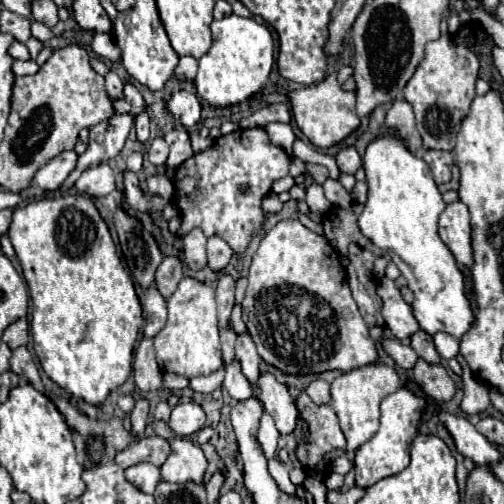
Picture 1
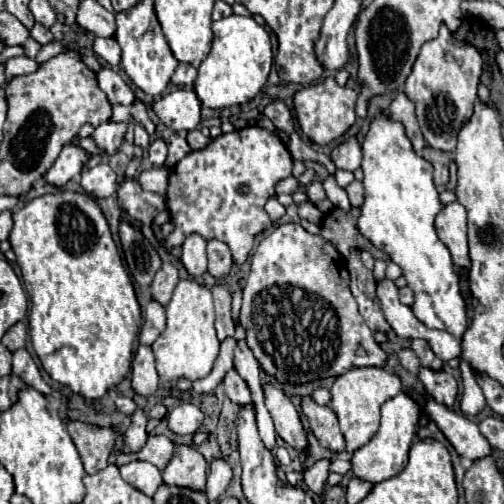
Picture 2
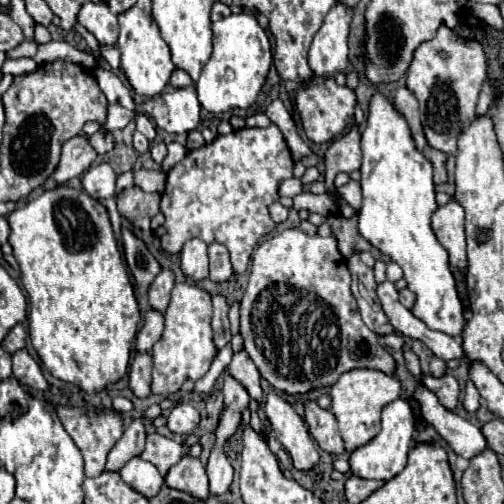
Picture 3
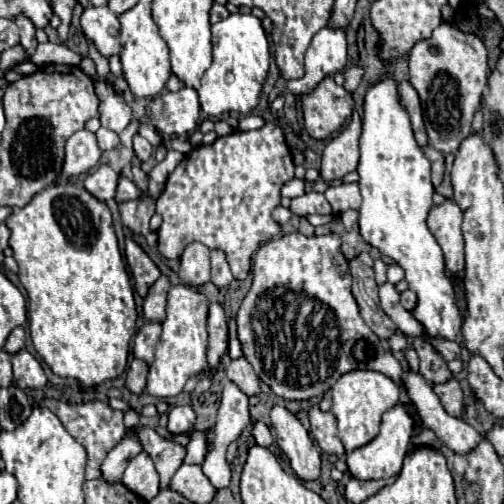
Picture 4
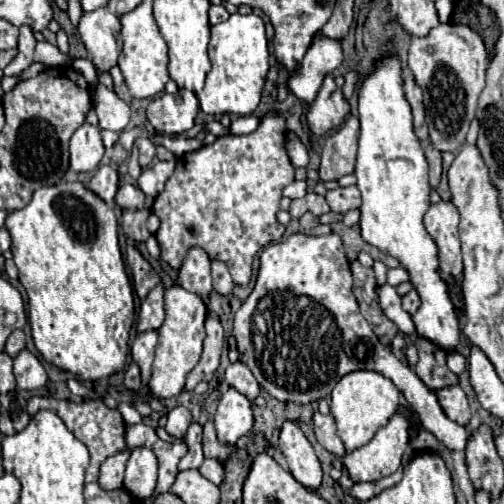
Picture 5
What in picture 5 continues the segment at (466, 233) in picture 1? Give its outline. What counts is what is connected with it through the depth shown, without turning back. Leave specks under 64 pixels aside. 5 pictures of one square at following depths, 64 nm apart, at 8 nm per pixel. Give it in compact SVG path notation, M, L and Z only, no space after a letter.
M452 202L432 204L424 214L426 232L438 246L438 268L440 272L458 276L462 272L462 252L458 238L460 214Z

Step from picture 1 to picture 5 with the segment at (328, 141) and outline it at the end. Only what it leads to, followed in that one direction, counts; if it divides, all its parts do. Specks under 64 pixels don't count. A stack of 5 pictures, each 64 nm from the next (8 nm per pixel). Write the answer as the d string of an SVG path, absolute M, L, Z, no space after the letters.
M328 74L324 78L324 84L316 96L316 100L310 104L310 110L306 114L310 130L316 136L322 136L334 128L338 128L346 114L350 112L348 102L342 96L342 90L334 84L334 76Z

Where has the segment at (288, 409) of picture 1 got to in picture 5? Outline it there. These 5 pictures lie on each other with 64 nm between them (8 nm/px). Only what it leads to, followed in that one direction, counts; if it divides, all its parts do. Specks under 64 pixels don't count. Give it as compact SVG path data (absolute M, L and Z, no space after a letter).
M284 422L280 432L280 450L288 462L292 476L306 488L316 490L322 482L322 468L312 444L296 422Z

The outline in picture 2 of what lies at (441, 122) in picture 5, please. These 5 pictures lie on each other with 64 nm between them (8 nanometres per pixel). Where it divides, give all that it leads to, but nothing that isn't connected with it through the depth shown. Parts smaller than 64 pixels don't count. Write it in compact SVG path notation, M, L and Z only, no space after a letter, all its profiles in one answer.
M446 26L440 28L438 38L426 42L420 48L414 68L406 78L404 92L416 104L416 116L428 146L444 152L456 150L456 136L460 128L470 120L474 102L478 100L476 90L480 84L482 66L482 54L474 46L458 42Z

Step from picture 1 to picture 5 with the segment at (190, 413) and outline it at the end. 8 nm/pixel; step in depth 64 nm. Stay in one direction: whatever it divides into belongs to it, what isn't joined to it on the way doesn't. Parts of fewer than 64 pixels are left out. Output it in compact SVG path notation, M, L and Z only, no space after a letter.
M176 406L168 412L168 424L166 424L166 432L174 438L184 438L188 426L192 422L192 414L190 410L182 408L182 406Z

